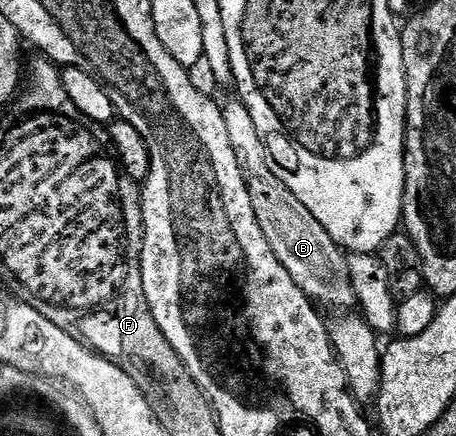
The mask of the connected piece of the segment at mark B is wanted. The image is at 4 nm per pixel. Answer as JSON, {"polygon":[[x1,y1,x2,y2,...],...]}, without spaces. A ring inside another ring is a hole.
{"polygon":[[233,98,229,105,224,105,223,111,231,146,245,172,245,185,251,194,251,206,255,206,255,218,259,218,259,230,263,230,263,238,267,238,275,258,279,258,287,274,314,305,322,309,356,309,358,302,352,282,349,281,346,253,313,217,311,210,307,210,307,206,303,206,303,202,299,202,299,198,291,194,291,190,287,190,287,186,283,186,283,182,279,182,275,174,271,174,259,130,255,130,255,122,240,99]]}

